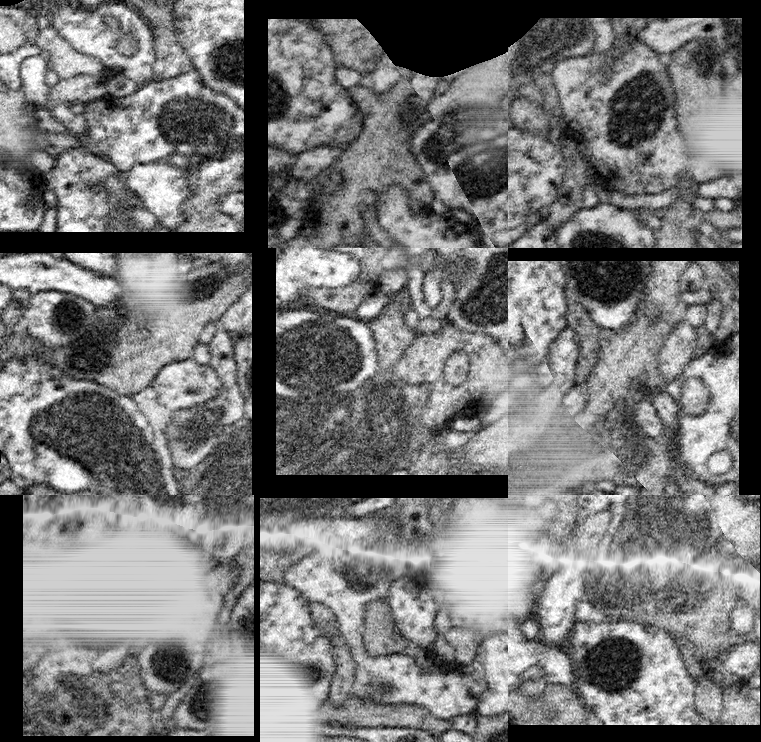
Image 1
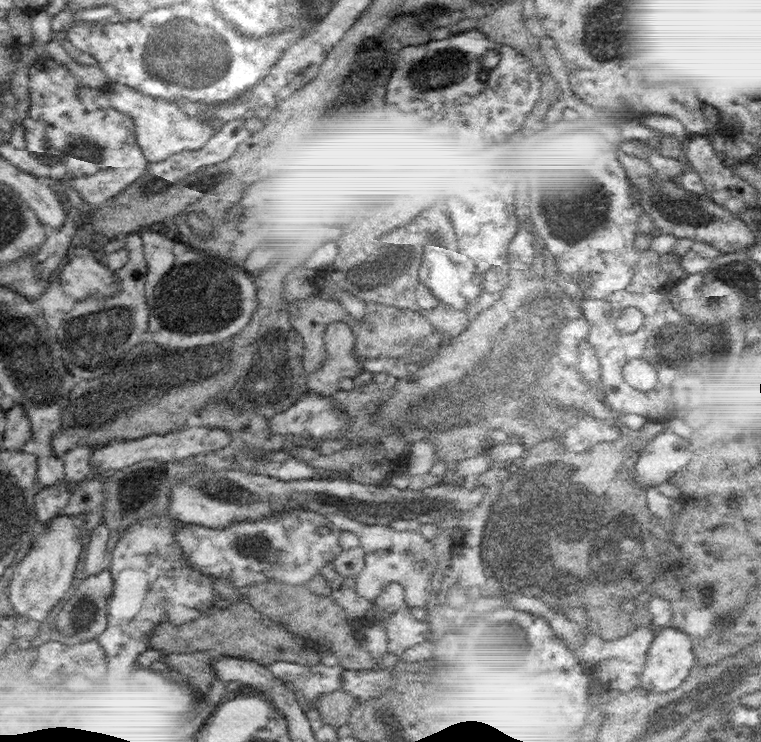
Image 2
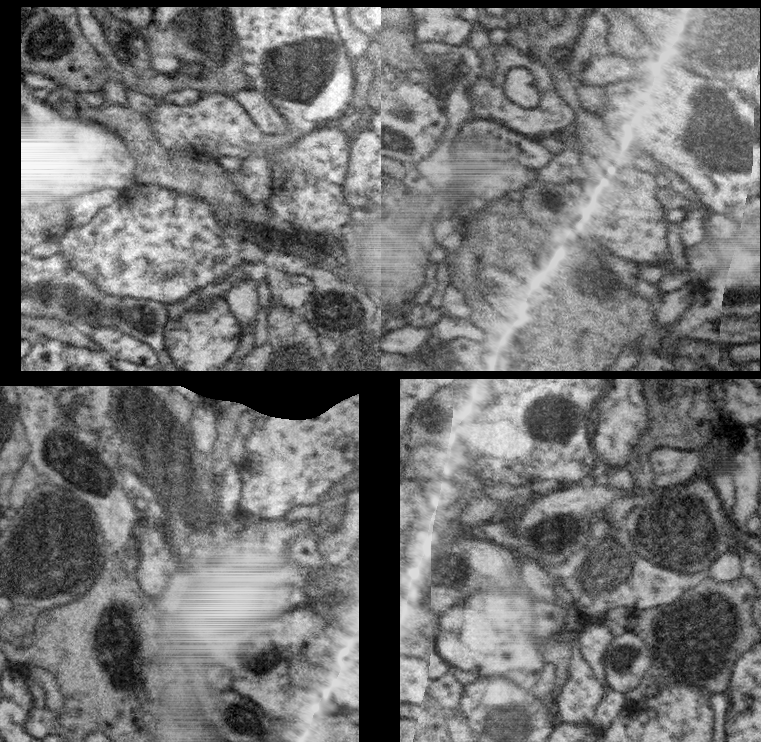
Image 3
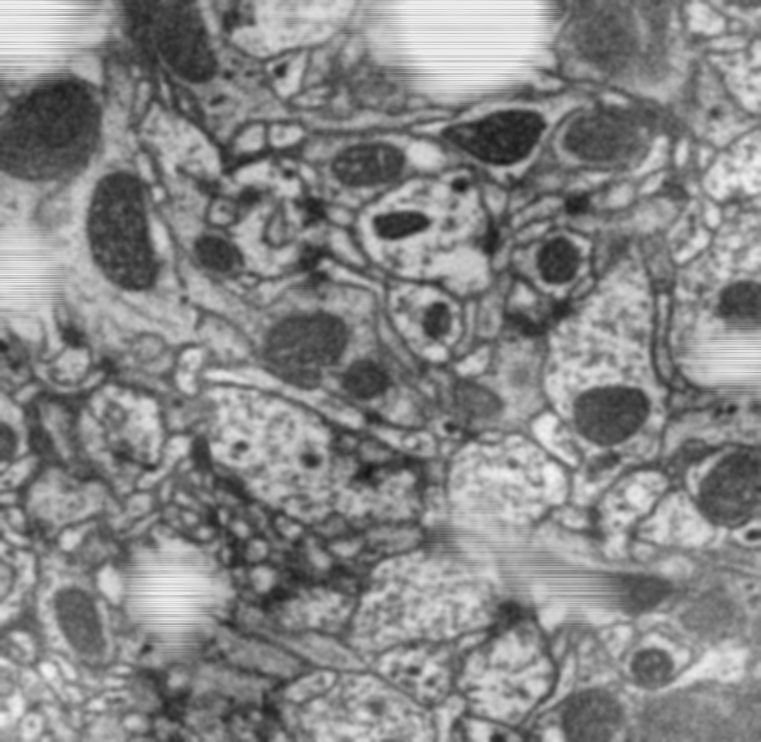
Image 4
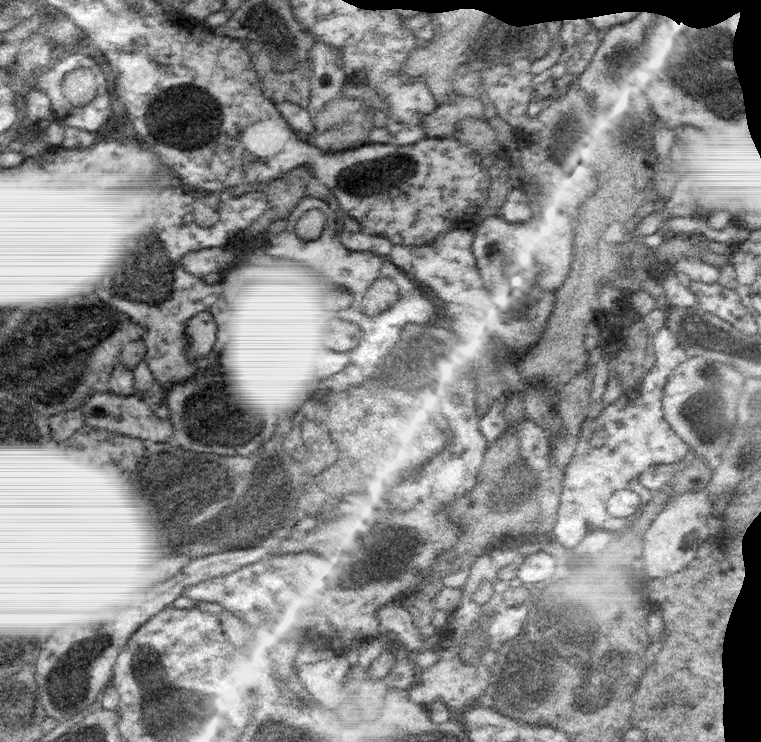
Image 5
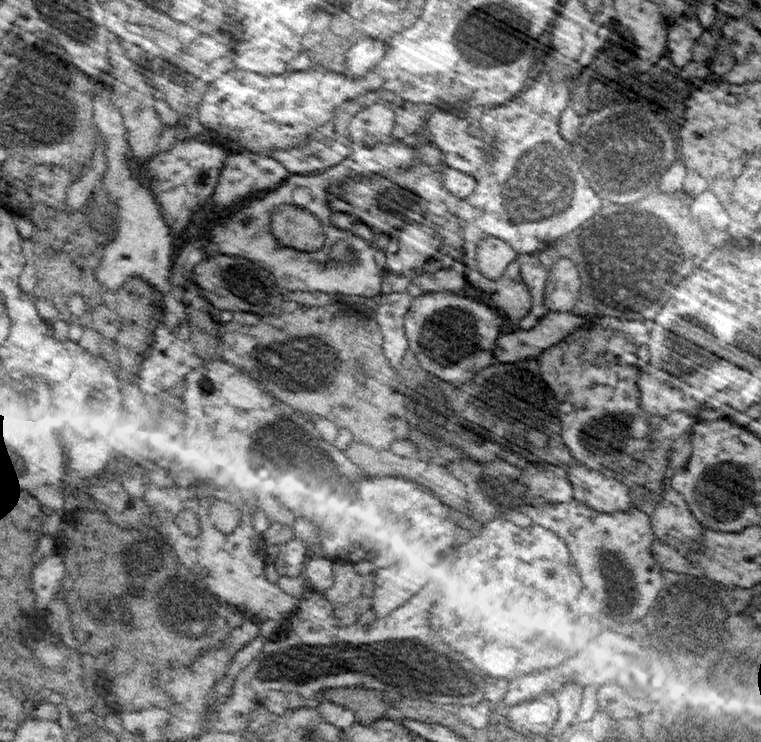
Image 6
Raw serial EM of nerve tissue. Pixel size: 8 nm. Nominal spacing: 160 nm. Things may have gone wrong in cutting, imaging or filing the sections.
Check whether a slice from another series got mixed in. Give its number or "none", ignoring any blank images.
none

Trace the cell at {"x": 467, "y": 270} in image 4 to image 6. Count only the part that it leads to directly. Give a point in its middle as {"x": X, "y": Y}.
{"x": 416, "y": 244}

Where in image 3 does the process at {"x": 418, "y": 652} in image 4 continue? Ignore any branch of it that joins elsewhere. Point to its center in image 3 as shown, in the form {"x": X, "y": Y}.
{"x": 116, "y": 345}

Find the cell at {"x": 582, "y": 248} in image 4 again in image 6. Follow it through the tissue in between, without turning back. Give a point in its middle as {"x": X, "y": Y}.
{"x": 563, "y": 286}

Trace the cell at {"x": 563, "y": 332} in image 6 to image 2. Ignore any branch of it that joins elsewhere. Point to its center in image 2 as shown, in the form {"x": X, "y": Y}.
{"x": 81, "y": 276}

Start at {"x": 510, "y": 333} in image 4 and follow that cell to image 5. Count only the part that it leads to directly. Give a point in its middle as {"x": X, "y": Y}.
{"x": 178, "y": 502}

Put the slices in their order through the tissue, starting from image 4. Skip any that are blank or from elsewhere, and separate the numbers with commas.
4, 3, 6, 5, 1, 2

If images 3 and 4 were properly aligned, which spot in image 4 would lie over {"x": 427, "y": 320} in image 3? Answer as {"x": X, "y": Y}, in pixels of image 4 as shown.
{"x": 14, "y": 649}

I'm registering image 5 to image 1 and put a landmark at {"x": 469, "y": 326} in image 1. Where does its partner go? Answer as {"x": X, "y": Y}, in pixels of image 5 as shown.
{"x": 362, "y": 399}

